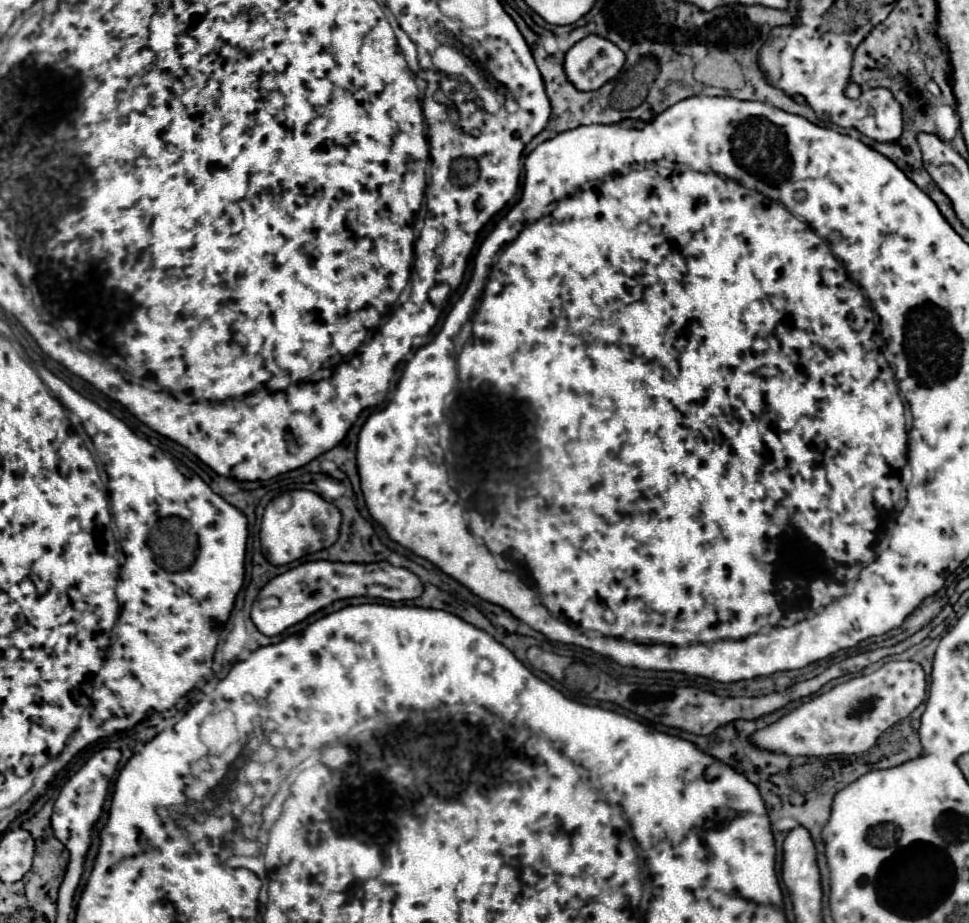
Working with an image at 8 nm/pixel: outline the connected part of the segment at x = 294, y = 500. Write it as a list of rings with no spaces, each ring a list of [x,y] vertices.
[[[294,490],[288,496],[276,498],[266,506],[260,528],[262,554],[270,564],[284,566],[322,548],[330,548],[338,540],[340,520],[340,510],[332,502],[326,502],[322,496],[310,490]]]

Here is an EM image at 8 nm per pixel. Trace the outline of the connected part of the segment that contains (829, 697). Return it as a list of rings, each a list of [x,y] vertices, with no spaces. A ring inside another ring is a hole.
[[[888,662],[880,670],[852,678],[836,688],[814,696],[778,722],[758,730],[752,738],[764,750],[784,752],[790,756],[830,756],[862,754],[870,750],[878,736],[906,718],[926,698],[926,676],[916,662]]]

